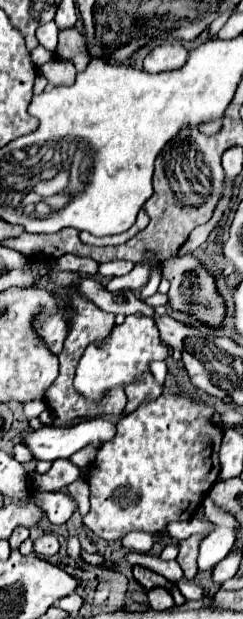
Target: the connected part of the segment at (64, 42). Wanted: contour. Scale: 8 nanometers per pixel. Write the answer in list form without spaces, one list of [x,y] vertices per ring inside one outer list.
[[[76,28],[62,30],[58,34],[58,48],[56,48],[54,56],[58,60],[72,62],[78,72],[86,70],[86,66],[90,62],[90,56],[86,52],[86,38]]]

